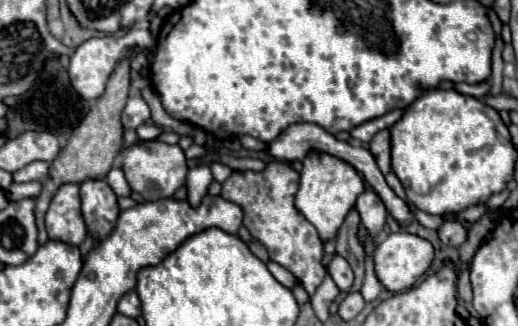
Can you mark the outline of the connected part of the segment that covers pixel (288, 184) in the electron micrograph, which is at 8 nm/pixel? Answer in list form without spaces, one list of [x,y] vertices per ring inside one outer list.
[[[268,161],[266,167],[262,171],[234,171],[224,183],[222,183],[222,197],[238,203],[244,211],[244,227],[252,233],[254,239],[258,239],[270,253],[272,261],[278,261],[282,267],[286,267],[300,283],[302,287],[312,295],[314,289],[322,283],[326,269],[320,265],[322,261],[322,241],[318,239],[316,229],[296,211],[294,207],[294,195],[298,191],[298,183],[300,183],[300,173],[292,167],[292,163],[288,161]]]

